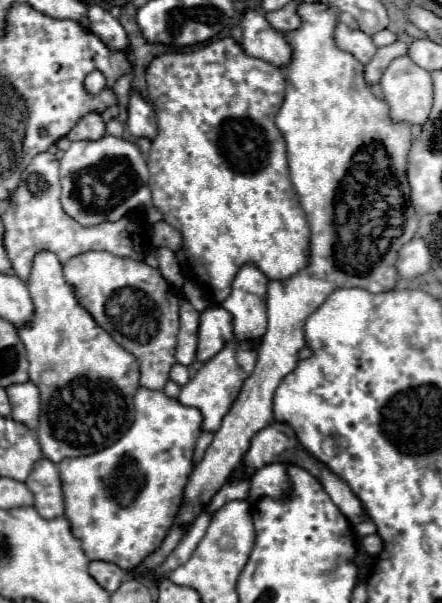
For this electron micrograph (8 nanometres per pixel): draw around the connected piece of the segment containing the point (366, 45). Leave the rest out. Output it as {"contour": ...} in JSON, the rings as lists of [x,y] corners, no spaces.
{"contour":[[[337,24],[335,40],[341,50],[351,52],[361,64],[367,64],[377,52],[377,46],[373,44],[371,36],[361,30],[349,30],[345,24]]]}

